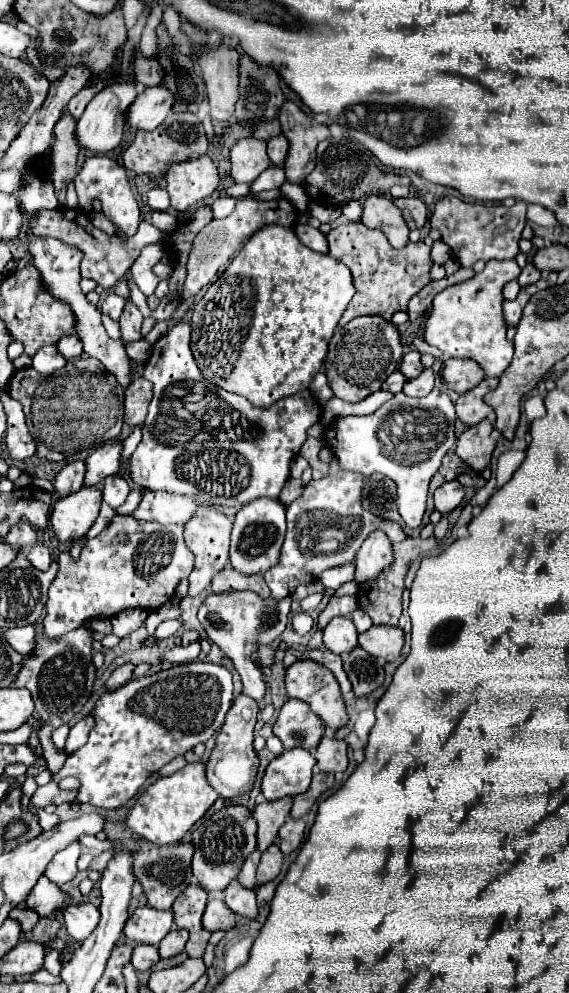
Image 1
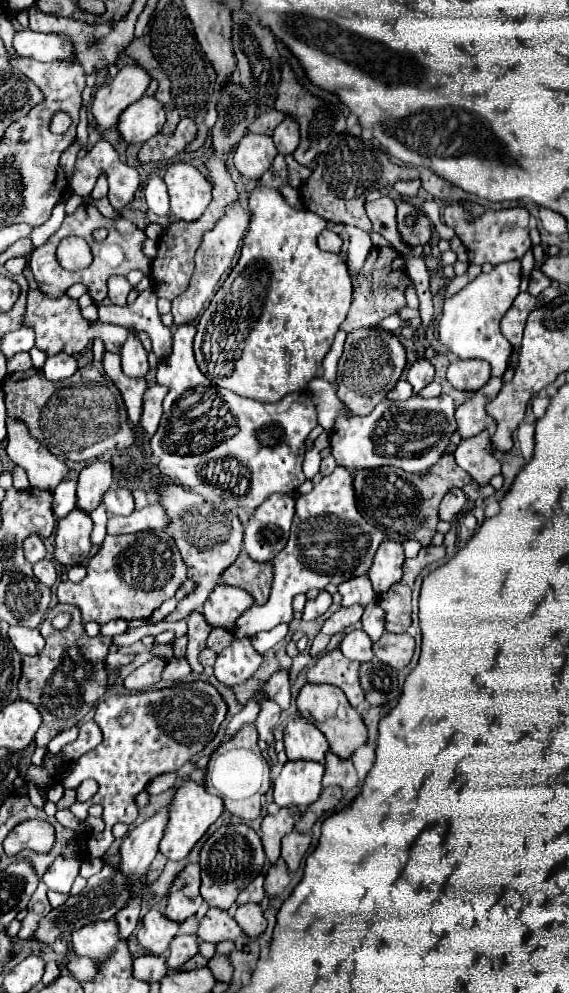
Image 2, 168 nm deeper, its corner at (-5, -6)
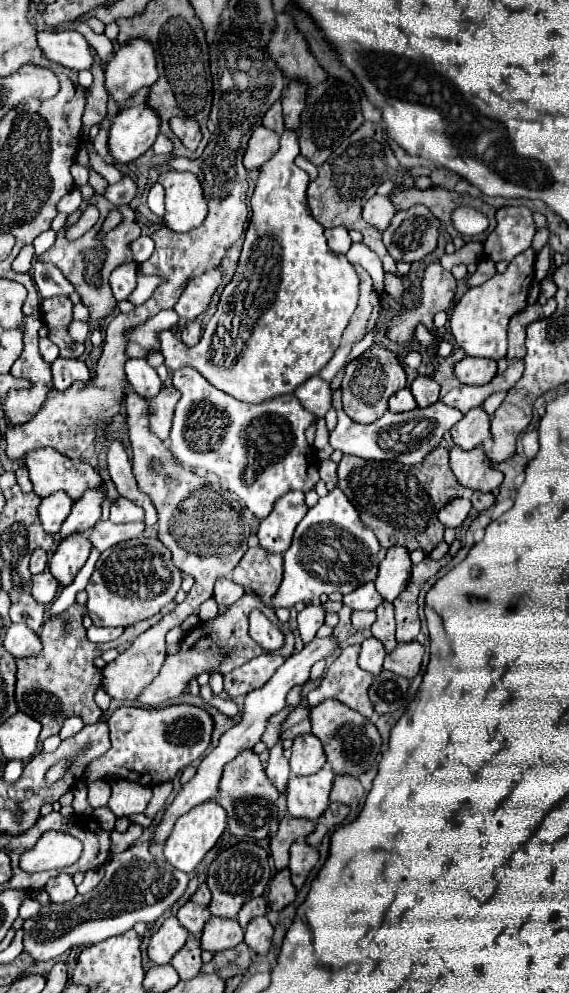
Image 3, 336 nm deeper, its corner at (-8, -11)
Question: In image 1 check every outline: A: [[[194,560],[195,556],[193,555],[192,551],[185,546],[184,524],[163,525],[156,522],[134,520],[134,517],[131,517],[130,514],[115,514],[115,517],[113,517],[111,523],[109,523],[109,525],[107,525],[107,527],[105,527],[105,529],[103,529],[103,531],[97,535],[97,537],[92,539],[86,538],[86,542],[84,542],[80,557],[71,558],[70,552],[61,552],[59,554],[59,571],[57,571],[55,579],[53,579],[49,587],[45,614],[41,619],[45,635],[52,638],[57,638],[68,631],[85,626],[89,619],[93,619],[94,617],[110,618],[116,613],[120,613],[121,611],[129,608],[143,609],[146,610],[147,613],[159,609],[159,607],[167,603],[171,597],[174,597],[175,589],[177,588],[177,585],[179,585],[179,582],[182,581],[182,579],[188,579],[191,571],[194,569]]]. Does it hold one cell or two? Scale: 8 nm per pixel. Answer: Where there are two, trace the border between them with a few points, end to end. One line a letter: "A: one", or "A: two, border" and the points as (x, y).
A: one

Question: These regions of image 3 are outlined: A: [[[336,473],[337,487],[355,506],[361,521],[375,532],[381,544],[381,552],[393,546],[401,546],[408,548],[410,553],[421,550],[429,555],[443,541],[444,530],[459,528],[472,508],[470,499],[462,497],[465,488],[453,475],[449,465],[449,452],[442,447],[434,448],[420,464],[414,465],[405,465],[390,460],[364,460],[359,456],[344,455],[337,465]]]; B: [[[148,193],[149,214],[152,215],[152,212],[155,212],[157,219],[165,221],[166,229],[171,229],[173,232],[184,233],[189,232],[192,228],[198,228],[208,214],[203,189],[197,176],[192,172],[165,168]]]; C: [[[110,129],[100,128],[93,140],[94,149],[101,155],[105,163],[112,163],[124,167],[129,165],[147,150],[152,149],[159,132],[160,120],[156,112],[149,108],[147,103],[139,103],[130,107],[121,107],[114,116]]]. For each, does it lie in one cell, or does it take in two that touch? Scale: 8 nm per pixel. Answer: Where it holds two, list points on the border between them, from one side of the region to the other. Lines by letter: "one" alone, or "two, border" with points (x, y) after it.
A: two, border (461, 497), (453, 497), (436, 514), (438, 521), (445, 528)
B: two, border (158, 181), (164, 192), (164, 210), (161, 218)
C: two, border (108, 129), (107, 150), (109, 157), (113, 161)

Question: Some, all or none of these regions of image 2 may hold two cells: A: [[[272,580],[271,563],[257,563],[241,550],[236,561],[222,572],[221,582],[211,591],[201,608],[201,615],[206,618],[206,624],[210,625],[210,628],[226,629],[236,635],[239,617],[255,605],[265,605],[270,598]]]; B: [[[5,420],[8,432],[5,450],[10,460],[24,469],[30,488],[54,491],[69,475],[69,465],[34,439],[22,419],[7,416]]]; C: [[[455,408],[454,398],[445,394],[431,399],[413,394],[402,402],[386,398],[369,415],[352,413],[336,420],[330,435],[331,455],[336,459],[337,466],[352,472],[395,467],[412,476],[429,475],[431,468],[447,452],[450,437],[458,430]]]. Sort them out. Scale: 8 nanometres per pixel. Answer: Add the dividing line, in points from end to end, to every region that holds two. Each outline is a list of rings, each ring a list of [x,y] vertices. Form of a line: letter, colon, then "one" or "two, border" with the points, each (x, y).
A: two, border (220, 582), (243, 588), (256, 604)
B: one
C: one

